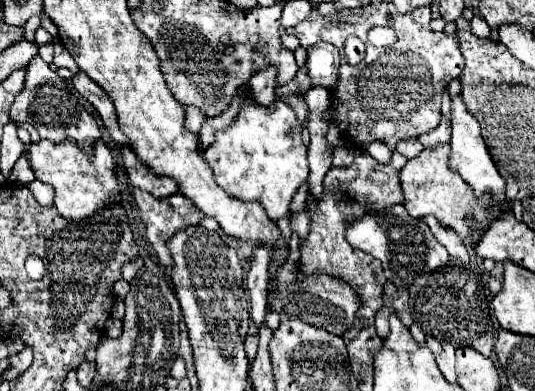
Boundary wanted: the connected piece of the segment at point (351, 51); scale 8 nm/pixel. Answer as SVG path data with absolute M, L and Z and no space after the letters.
M350 35L344 43L344 53L346 56L346 61L348 61L348 63L352 63L352 65L356 65L356 63L360 63L360 61L364 59L366 45L364 45L358 37Z

